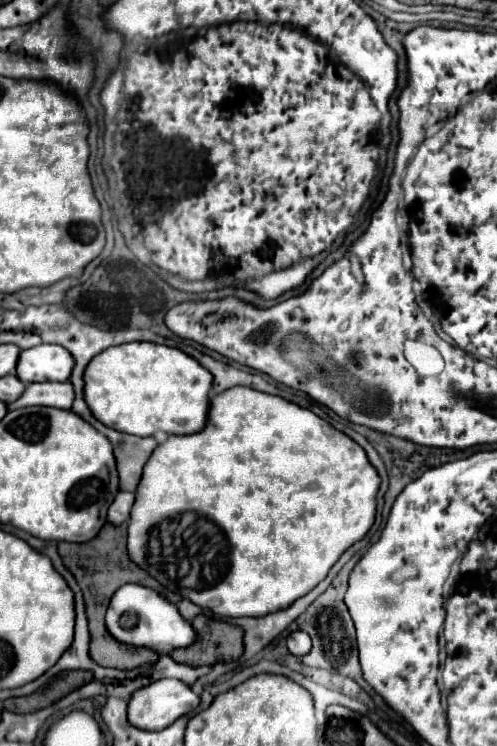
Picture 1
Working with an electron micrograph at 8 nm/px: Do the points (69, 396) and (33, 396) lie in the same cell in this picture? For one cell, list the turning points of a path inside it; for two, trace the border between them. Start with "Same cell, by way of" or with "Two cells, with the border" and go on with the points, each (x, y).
Same cell, by way of (34, 397)

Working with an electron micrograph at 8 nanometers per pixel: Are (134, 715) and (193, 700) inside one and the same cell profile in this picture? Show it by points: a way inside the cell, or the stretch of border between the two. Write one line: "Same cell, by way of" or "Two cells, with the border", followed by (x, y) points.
Same cell, by way of (137, 720)

